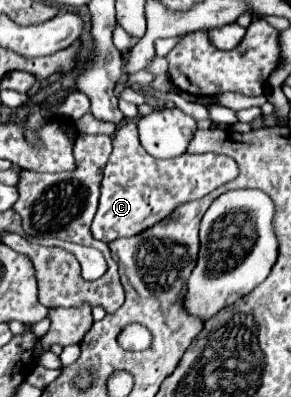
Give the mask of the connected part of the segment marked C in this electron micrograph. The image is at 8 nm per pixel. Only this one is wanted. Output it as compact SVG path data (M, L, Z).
M128 121L114 133L114 151L108 165L104 167L100 205L92 221L92 237L110 243L118 237L138 235L162 219L170 217L176 207L202 199L216 187L238 177L238 165L231 157L218 153L202 155L180 155L174 159L154 159L150 157L138 139L136 123Z

